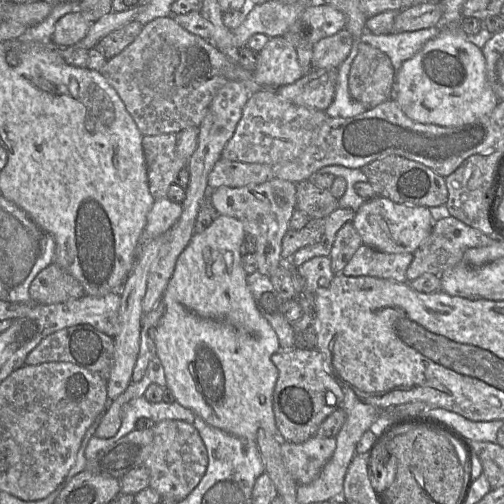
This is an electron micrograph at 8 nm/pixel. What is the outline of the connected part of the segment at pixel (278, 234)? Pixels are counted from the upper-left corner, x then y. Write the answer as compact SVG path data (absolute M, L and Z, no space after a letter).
M272 179L243 187L221 186L208 195L219 215L237 218L242 222L246 235L252 235L256 239L254 254L257 271L268 277L281 265L282 240L289 230L289 221L296 210L296 184L287 180Z

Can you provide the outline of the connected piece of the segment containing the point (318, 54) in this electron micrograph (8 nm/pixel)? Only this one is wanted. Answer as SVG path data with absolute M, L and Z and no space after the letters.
M345 28L321 39L313 46L311 66L337 69L349 55L353 41L354 38Z

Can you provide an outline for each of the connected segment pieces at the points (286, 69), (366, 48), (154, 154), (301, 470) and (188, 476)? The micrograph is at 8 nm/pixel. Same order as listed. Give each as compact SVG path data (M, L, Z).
M271 37L257 56L255 81L267 89L292 84L302 76L296 48L284 37Z
M360 42L348 74L348 88L351 97L365 105L367 110L374 108L392 98L394 78L395 70L390 58L381 50Z
M177 134L144 136L142 148L146 161L149 191L155 200L167 197L170 185L188 161L176 153Z
M314 435L301 444L281 440L283 463L298 485L309 484L317 479L335 449L334 437Z
M163 420L155 423L153 443L143 466L150 474L149 488L162 497L180 502L199 484L208 466L207 449L193 424L180 420Z

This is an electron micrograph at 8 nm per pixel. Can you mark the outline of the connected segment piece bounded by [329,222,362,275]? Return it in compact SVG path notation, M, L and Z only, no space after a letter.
M352 222L344 224L336 234L329 256L334 275L341 274L361 245L362 239Z

